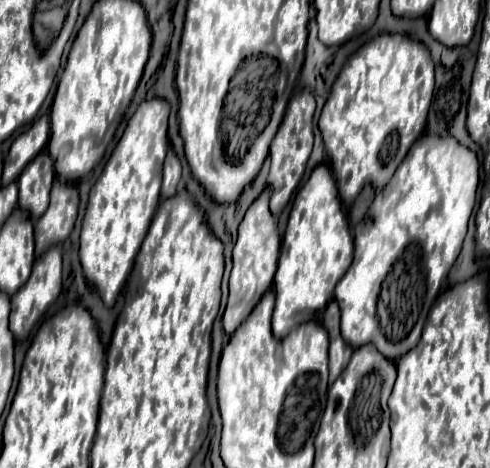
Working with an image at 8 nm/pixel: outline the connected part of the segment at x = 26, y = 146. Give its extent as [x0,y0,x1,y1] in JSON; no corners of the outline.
[3,115,49,187]

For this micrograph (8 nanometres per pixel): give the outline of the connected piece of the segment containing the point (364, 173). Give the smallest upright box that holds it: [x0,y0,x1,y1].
[319,35,435,209]

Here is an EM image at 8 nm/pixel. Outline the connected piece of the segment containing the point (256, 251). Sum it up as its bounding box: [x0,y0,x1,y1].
[223,189,281,335]

